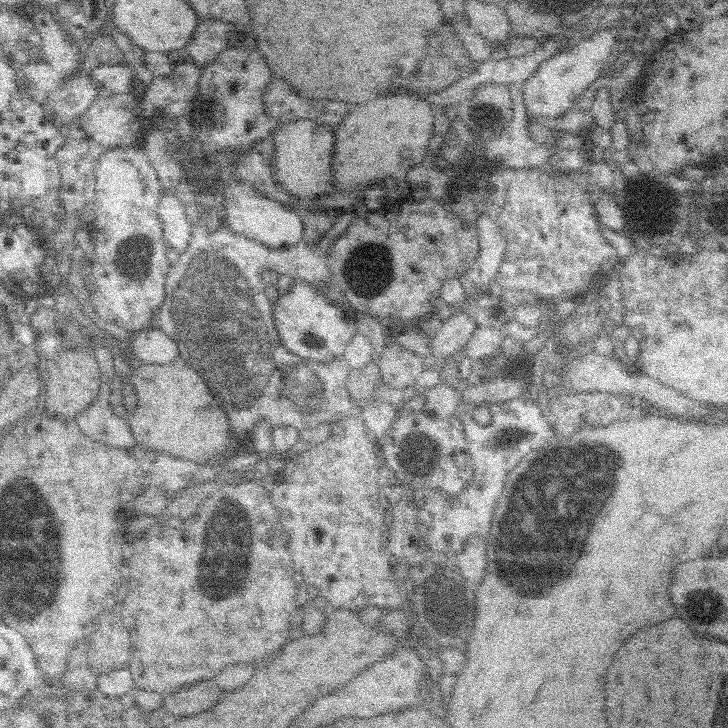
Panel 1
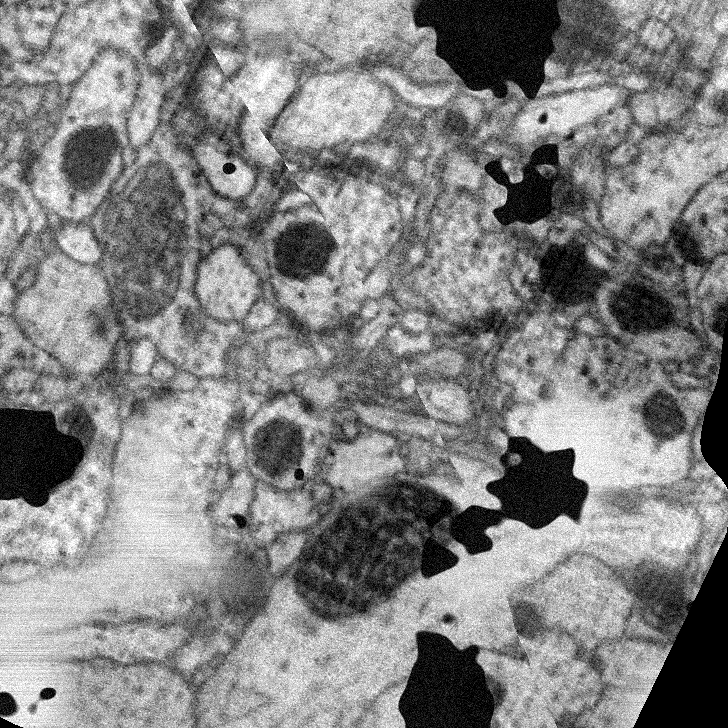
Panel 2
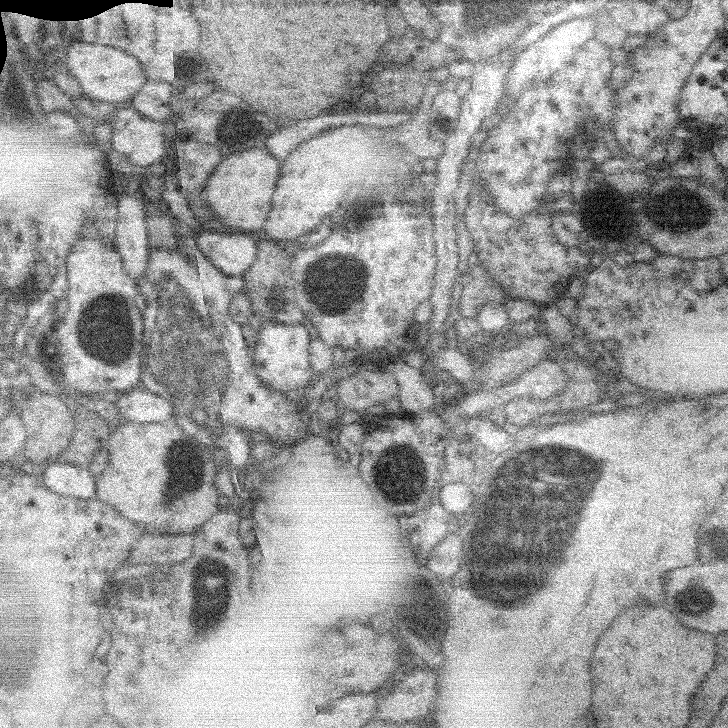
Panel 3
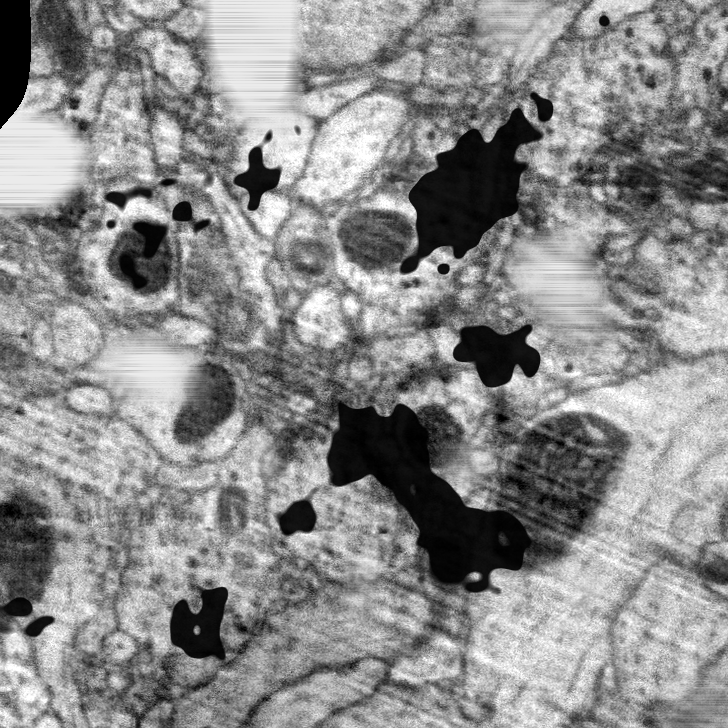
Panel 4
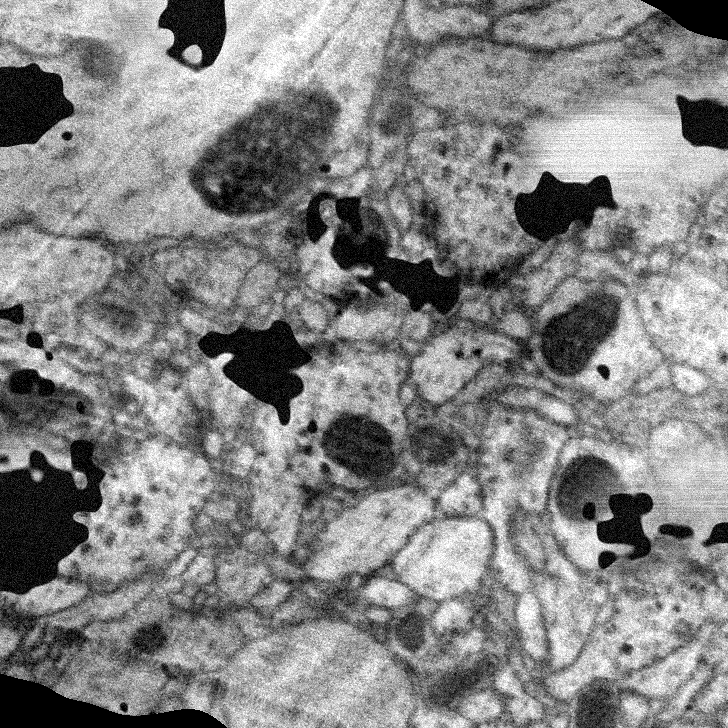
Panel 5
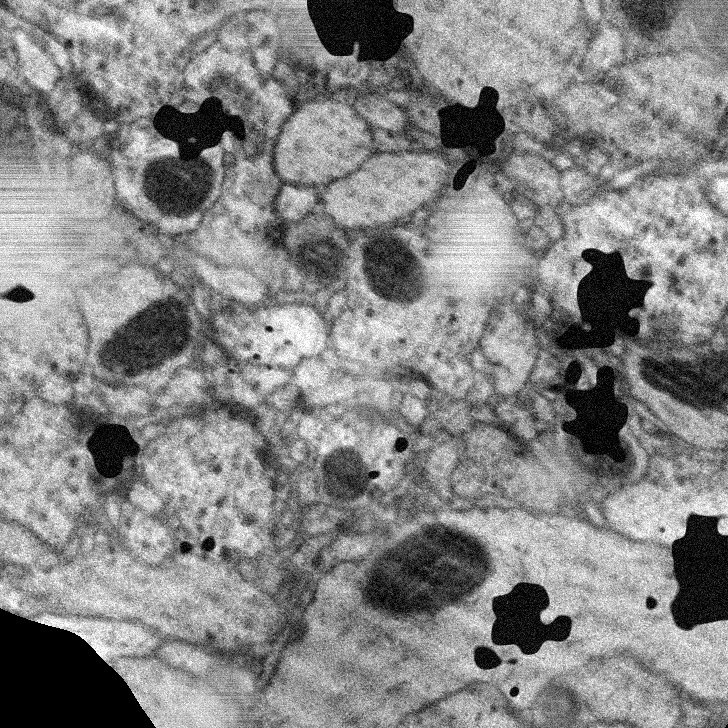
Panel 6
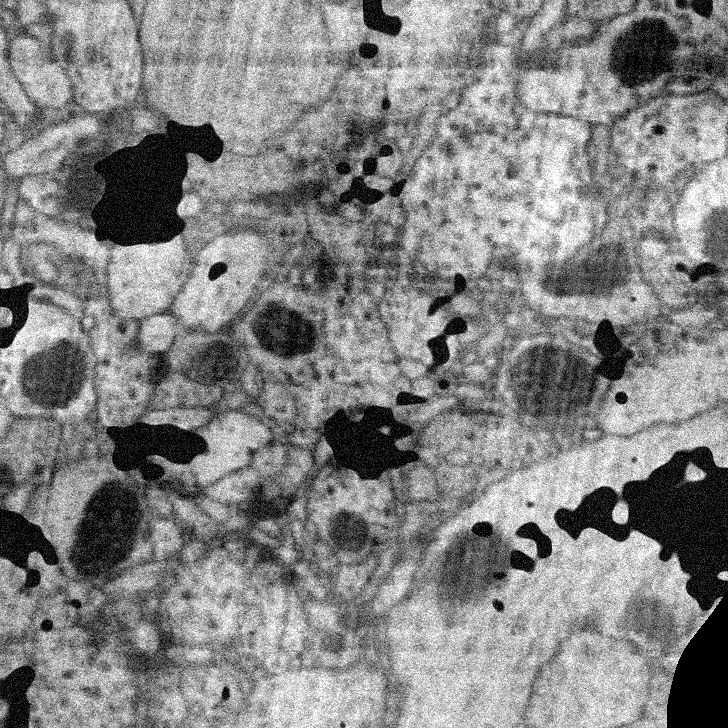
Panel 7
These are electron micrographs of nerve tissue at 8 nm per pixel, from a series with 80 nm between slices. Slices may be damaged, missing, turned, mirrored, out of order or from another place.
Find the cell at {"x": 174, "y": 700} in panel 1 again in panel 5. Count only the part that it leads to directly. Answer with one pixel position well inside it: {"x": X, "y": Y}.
{"x": 664, "y": 91}

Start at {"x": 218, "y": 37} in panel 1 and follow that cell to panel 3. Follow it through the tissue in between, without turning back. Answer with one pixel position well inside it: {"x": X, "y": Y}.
{"x": 154, "y": 102}

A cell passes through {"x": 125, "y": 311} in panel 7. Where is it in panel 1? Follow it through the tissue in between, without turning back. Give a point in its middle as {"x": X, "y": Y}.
{"x": 300, "y": 160}

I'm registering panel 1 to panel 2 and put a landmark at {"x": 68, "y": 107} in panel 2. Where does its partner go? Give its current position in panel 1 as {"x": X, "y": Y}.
{"x": 97, "y": 227}

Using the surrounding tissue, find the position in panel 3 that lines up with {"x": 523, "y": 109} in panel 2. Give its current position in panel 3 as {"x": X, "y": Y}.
{"x": 497, "y": 86}

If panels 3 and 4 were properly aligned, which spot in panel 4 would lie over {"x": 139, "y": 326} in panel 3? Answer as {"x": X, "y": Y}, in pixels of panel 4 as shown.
{"x": 171, "y": 251}

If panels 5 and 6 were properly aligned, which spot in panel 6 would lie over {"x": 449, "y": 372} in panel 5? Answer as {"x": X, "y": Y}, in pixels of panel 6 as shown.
{"x": 287, "y": 325}

